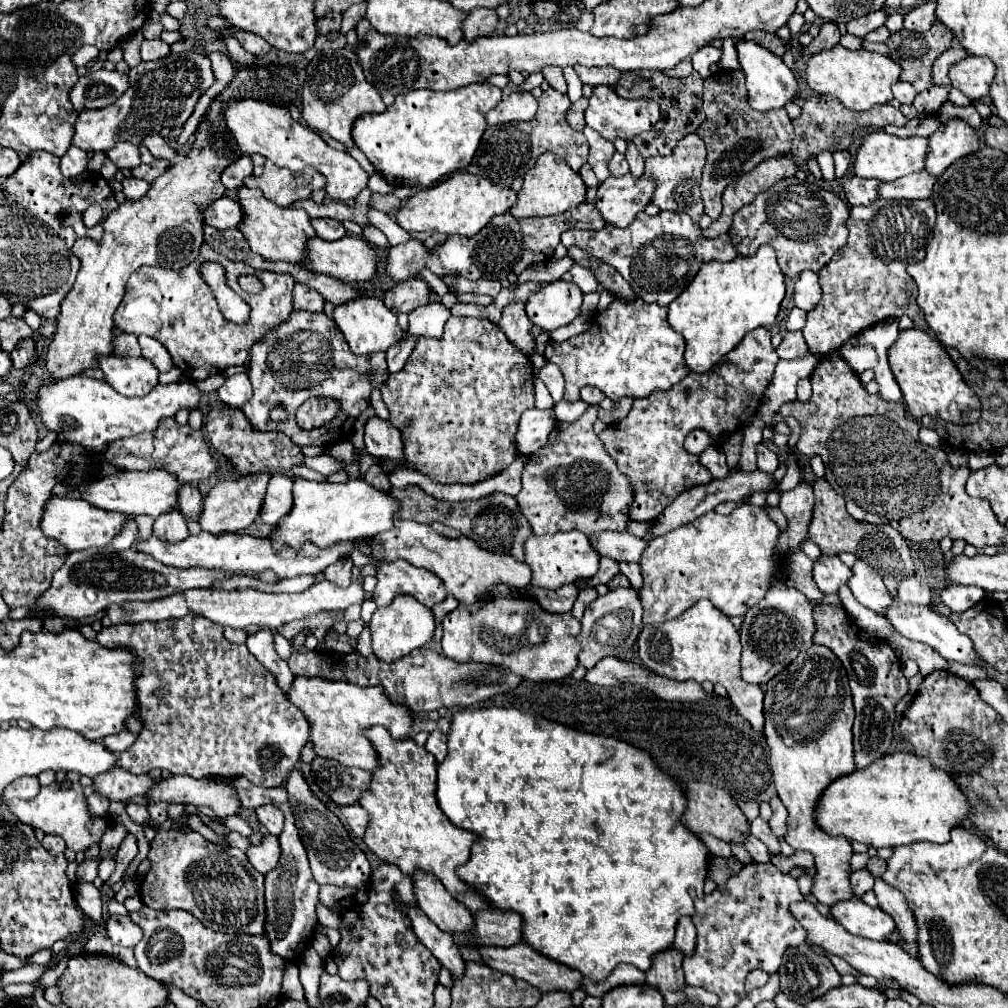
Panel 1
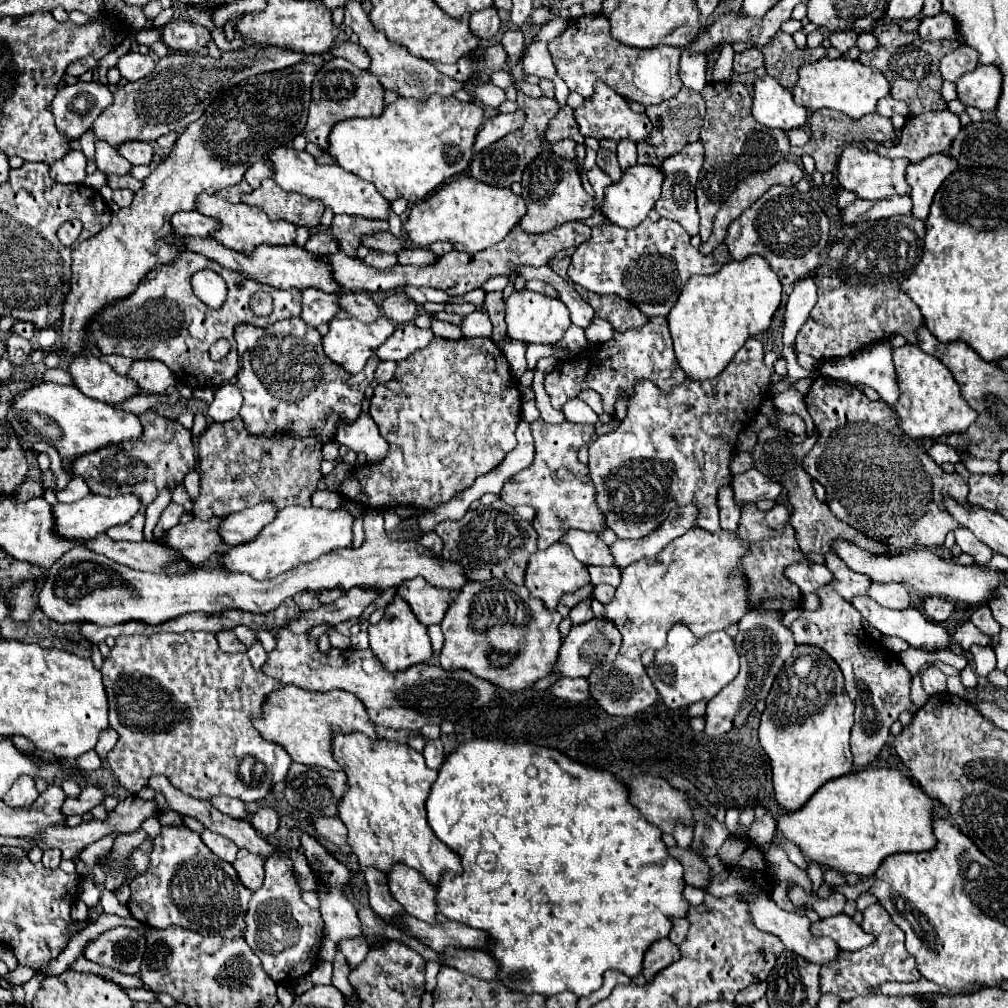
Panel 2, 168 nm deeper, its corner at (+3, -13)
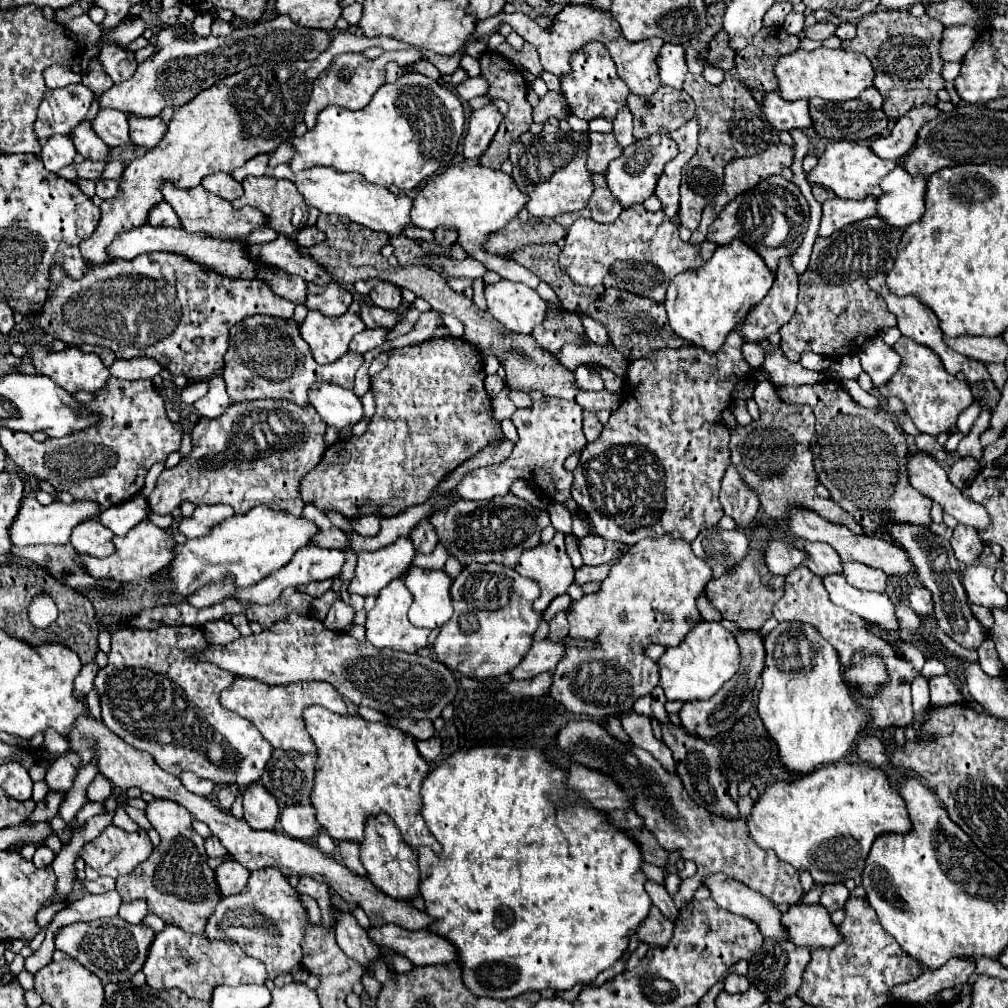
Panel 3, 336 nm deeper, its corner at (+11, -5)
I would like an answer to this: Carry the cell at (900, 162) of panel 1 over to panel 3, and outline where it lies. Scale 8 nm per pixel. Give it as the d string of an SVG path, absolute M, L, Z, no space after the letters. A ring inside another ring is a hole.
M830 142L824 150L824 154L818 158L818 164L808 174L810 184L822 184L830 188L840 198L852 198L862 200L866 196L882 196L880 178L886 176L890 170L894 170L898 164L890 160L882 160L876 156L868 146L860 146L856 142Z

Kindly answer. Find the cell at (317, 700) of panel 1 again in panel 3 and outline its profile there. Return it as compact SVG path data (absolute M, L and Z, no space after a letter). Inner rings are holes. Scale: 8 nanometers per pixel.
M238 678L232 688L224 690L220 694L220 702L228 710L234 710L242 718L250 720L274 748L296 750L302 754L316 752L314 742L310 740L310 736L306 732L306 722L302 720L304 708L318 704L332 712L348 716L344 698L340 696L338 690L334 690L332 684L326 684L326 682L296 682L296 684L288 684L288 686L268 686L254 678Z

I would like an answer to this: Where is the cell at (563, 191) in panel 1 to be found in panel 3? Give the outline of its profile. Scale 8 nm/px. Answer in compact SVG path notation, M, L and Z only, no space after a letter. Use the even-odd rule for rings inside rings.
M544 124L538 134L524 132L510 146L510 162L514 166L512 178L520 192L530 198L526 210L536 218L556 218L564 212L582 210L594 192L590 182L590 172L586 170L586 150L588 134L574 132L566 136L558 126Z

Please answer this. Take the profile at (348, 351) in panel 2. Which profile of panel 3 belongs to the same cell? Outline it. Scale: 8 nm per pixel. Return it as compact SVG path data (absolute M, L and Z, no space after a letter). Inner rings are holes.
M310 310L306 320L300 324L302 338L310 344L312 356L318 360L318 364L330 364L348 354L352 336L364 328L366 326L362 324L360 316L352 312L330 318L322 316L322 312Z

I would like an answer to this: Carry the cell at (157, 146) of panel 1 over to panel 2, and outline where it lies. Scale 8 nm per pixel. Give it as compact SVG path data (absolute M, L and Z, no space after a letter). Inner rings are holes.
M124 142L118 146L118 152L130 162L130 164L150 164L152 162L152 146L148 142Z

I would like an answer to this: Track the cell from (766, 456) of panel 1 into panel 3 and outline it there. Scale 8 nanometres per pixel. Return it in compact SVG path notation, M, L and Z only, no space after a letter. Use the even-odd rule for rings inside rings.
M730 466L722 478L720 504L724 514L732 516L740 528L750 526L758 514L758 496L754 496L754 490L742 484L742 476L738 476L734 466Z

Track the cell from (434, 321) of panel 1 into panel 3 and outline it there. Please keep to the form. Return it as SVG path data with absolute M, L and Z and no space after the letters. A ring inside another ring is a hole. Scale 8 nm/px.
M374 328L374 330L364 330L360 334L354 336L354 340L350 342L350 352L358 352L358 354L366 354L368 350L374 350L376 346L380 346L386 340L388 332L382 332L382 328Z

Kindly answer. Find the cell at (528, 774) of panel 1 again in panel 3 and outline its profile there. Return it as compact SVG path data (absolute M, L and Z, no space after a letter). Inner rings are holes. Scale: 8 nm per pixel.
M474 746L462 748L452 756L444 758L424 778L420 786L422 818L434 838L442 844L440 854L432 854L430 848L418 850L418 866L422 874L420 894L426 902L426 914L436 918L436 924L432 924L430 930L448 938L458 948L464 984L476 996L506 1000L528 990L570 990L574 984L590 984L602 970L610 968L624 956L630 936L650 912L652 900L644 890L648 878L642 872L642 852L638 852L638 846L626 836L626 830L620 830L610 822L608 812L598 812L596 808L582 808L582 804L566 804L566 808L558 808L558 796L562 796L562 780L566 780L566 772L562 772L558 764L550 762L550 758L540 750L524 750L510 746Z

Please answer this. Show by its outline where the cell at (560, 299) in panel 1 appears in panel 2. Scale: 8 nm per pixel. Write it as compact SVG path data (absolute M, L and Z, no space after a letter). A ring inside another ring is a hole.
M514 290L510 298L506 298L506 326L508 326L508 336L514 340L524 340L524 342L538 342L538 344L554 344L558 342L564 332L568 330L570 314L568 308L560 298L548 298L538 292L530 290Z

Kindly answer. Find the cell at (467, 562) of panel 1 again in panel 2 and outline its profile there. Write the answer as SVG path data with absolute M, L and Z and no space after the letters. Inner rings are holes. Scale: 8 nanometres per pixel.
M364 512L366 540L360 548L336 548L298 568L276 576L274 580L254 580L246 574L226 574L220 570L196 570L186 574L152 574L136 572L132 568L114 564L106 556L90 552L84 544L74 546L50 566L50 576L40 590L40 610L56 622L92 622L98 626L114 626L120 622L140 620L146 624L162 624L172 618L190 612L222 614L226 610L246 610L252 614L268 614L276 610L286 598L292 598L304 590L332 590L332 588L354 588L360 584L378 586L382 590L398 586L404 580L422 576L434 586L460 590L466 584L462 568L458 564L446 564L432 550L424 548L416 540L406 544L394 544L386 540L384 518L380 512Z

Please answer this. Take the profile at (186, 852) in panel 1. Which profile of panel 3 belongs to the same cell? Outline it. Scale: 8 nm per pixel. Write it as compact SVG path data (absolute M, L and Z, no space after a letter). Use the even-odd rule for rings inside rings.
M172 800L148 802L146 816L152 828L160 834L160 844L152 850L150 860L138 864L134 872L116 880L116 890L122 896L122 902L146 900L150 912L164 922L176 924L192 934L202 934L206 920L222 900L222 894L218 894L218 882L214 880L214 870L208 866L204 838L192 828L192 814Z

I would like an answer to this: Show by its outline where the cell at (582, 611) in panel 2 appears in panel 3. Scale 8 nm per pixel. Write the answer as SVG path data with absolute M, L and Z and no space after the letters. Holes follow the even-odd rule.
M560 610L554 620L550 620L550 638L564 638L570 630L570 622L568 622L568 616L566 616L566 610Z

